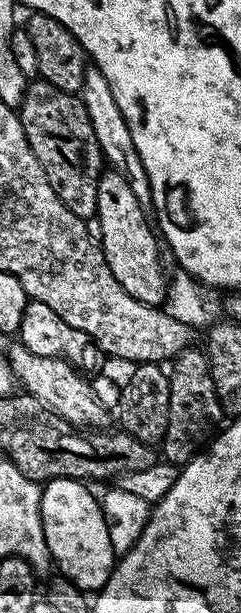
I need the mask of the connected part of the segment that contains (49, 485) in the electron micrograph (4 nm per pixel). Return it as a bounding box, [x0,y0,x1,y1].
[41,478,117,594]

